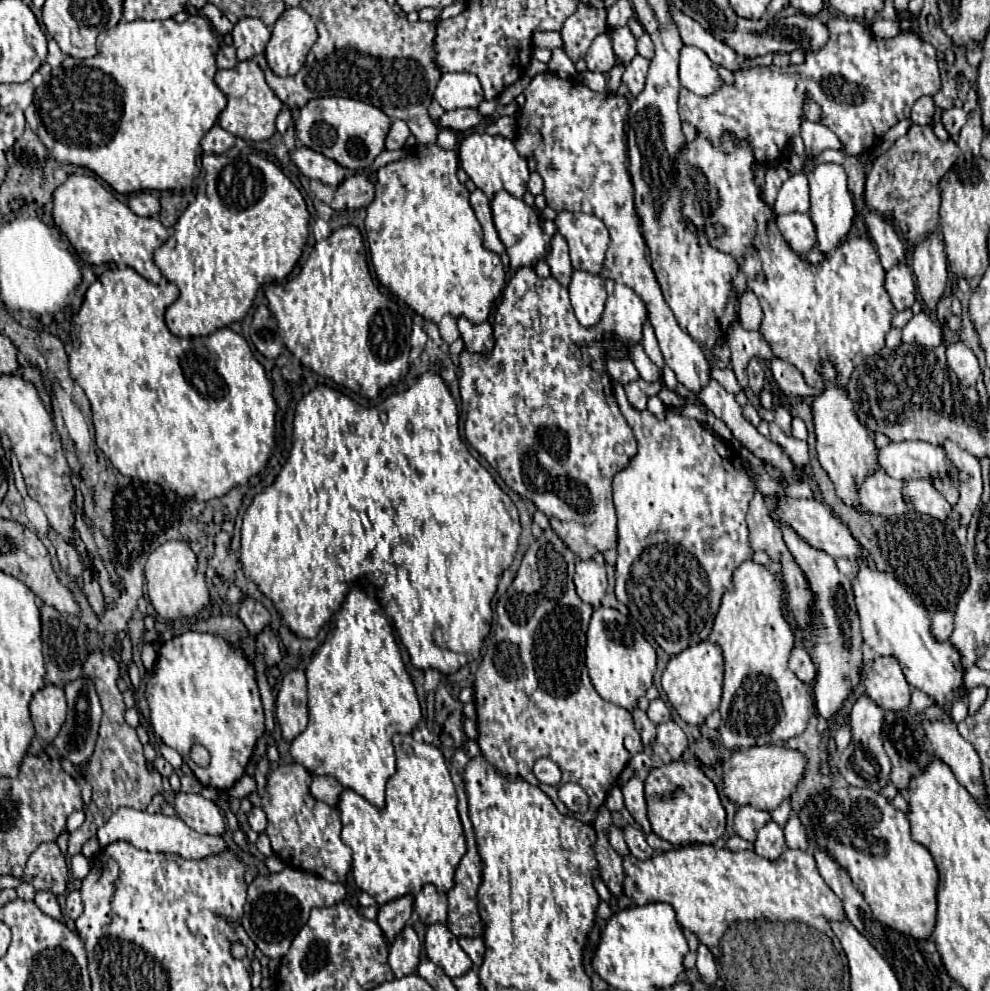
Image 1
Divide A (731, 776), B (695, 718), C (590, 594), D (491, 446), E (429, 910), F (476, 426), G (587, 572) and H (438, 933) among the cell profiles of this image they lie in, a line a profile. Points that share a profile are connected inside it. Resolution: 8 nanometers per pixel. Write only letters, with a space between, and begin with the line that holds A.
A
B
C G
D F
E
H

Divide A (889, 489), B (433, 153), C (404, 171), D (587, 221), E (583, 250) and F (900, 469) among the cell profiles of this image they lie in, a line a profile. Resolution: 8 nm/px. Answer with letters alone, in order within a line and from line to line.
A
B C
D E
F

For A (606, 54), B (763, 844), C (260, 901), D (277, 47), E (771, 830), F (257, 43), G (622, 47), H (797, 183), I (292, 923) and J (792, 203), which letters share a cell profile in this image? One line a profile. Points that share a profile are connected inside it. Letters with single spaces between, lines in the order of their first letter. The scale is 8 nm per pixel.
A
B E
C I
D
F
G
H J

